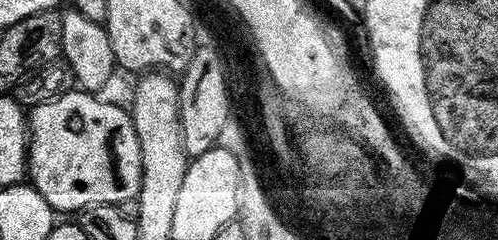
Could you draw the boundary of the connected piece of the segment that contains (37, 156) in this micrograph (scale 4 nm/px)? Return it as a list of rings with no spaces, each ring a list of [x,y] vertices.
[[[66,91],[47,103],[32,106],[27,113],[29,155],[27,181],[47,199],[58,214],[76,214],[96,205],[118,205],[132,201],[141,190],[141,152],[132,116],[124,108],[101,101],[92,92]]]

